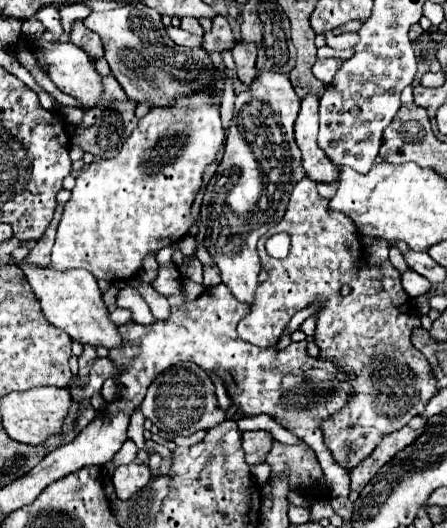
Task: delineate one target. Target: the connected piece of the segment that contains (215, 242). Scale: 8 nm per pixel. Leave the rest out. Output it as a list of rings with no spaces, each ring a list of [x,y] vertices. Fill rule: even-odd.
[[[261,72],[251,82],[249,90],[237,94],[223,160],[205,188],[203,206],[201,206],[201,222],[205,226],[205,248],[211,254],[215,266],[219,268],[223,284],[233,292],[233,296],[237,296],[239,302],[247,302],[247,304],[253,302],[253,294],[257,288],[257,274],[261,270],[257,240],[277,224],[277,216],[285,214],[293,186],[297,184],[297,180],[303,180],[307,176],[303,170],[301,150],[293,138],[293,124],[299,114],[299,102],[301,100],[295,94],[287,74]]]

